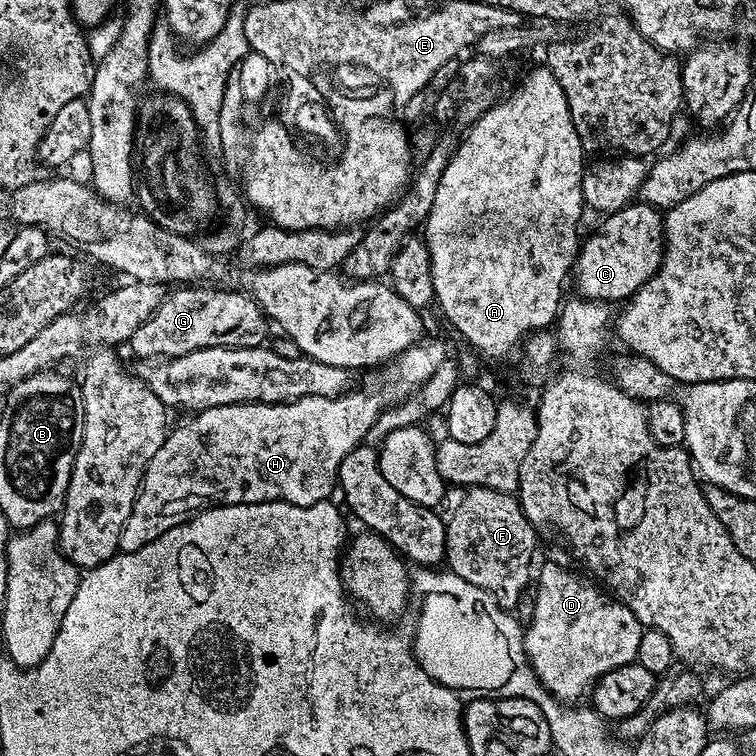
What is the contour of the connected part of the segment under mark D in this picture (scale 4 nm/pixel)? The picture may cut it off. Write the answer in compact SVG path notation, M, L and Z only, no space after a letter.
M548 562L539 574L537 571L536 582L537 578L532 615L528 620L530 624L528 626L527 623L523 631L525 652L544 688L561 702L574 702L572 700L581 696L584 687L586 690L604 674L635 661L644 627L625 604L600 589L589 577L582 578L570 570L559 568L554 562Z

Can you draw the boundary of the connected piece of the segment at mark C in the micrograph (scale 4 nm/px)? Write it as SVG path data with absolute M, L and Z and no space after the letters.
M632 202L617 210L609 213L596 232L589 237L586 236L579 245L577 255L573 261L572 282L576 284L575 292L581 299L598 300L601 302L619 302L629 299L633 293L641 288L654 273L660 268L663 256L662 233L663 217L661 213L643 202Z

